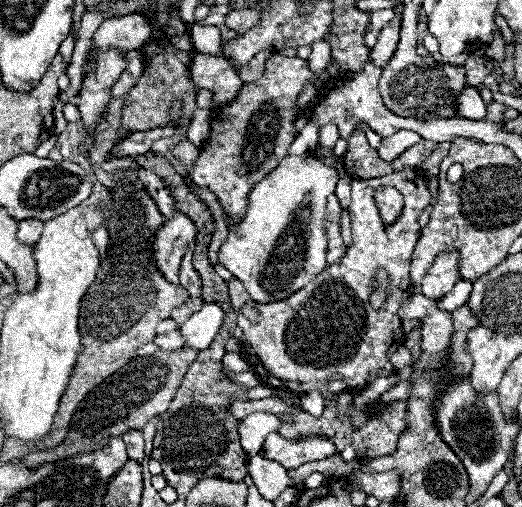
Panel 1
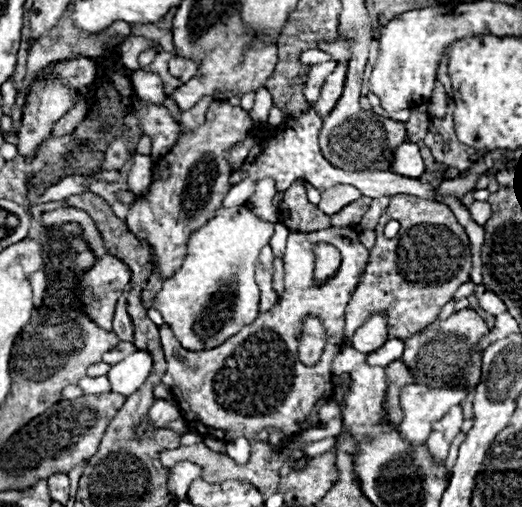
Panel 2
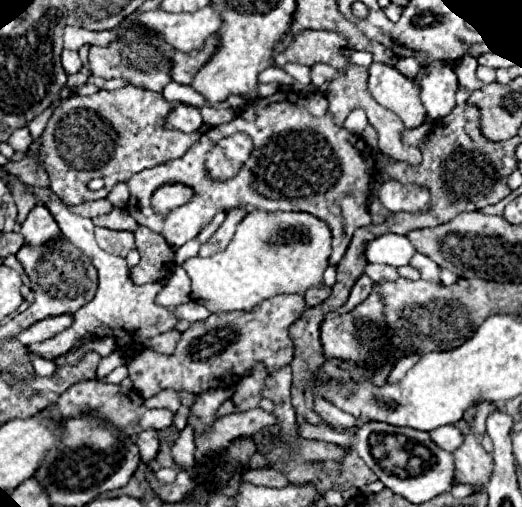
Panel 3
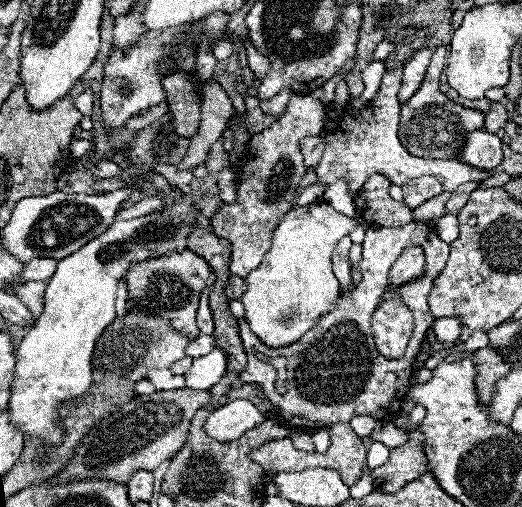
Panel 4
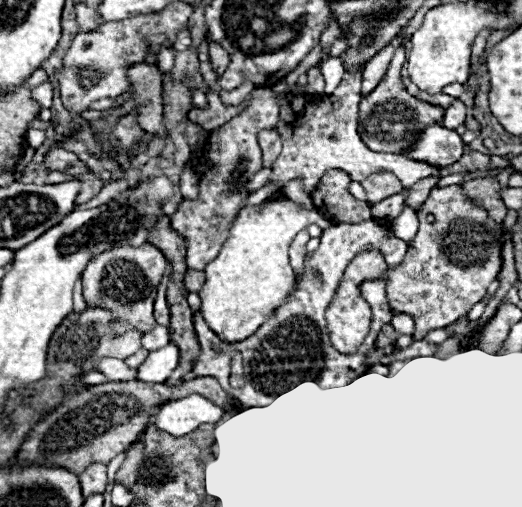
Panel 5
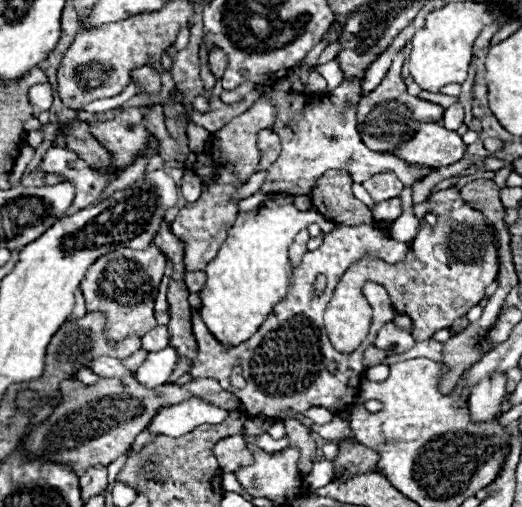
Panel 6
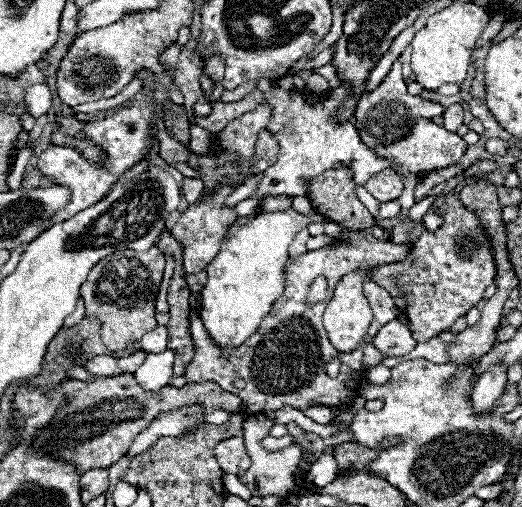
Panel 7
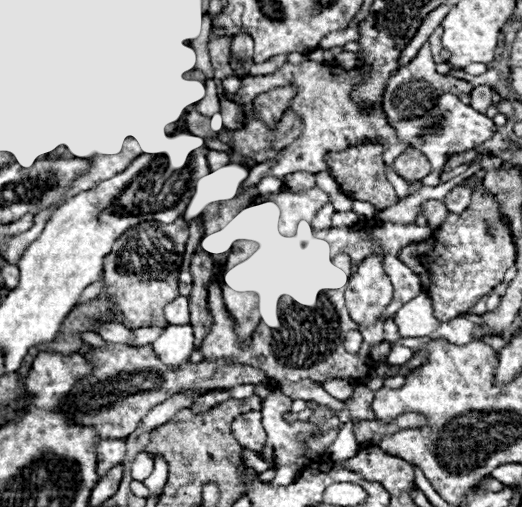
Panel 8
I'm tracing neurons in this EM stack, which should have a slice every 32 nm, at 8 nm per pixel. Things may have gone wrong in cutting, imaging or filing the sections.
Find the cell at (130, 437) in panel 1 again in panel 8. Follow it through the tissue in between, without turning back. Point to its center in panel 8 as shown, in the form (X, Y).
(111, 453)

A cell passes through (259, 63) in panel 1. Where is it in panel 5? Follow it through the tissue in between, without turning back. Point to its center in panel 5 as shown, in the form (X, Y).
(230, 98)

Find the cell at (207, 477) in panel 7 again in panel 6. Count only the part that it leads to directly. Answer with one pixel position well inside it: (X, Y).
(179, 475)

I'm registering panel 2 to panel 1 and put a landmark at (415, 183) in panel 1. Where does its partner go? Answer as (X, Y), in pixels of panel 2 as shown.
(352, 237)

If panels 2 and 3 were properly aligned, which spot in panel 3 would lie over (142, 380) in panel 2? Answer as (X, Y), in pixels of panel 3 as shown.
(382, 236)

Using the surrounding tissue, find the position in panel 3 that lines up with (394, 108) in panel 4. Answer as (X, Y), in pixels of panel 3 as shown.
(78, 318)

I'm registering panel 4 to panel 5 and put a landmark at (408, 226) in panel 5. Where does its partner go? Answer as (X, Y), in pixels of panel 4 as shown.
(450, 230)

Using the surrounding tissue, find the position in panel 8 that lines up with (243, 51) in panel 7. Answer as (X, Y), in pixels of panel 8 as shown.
(273, 25)

